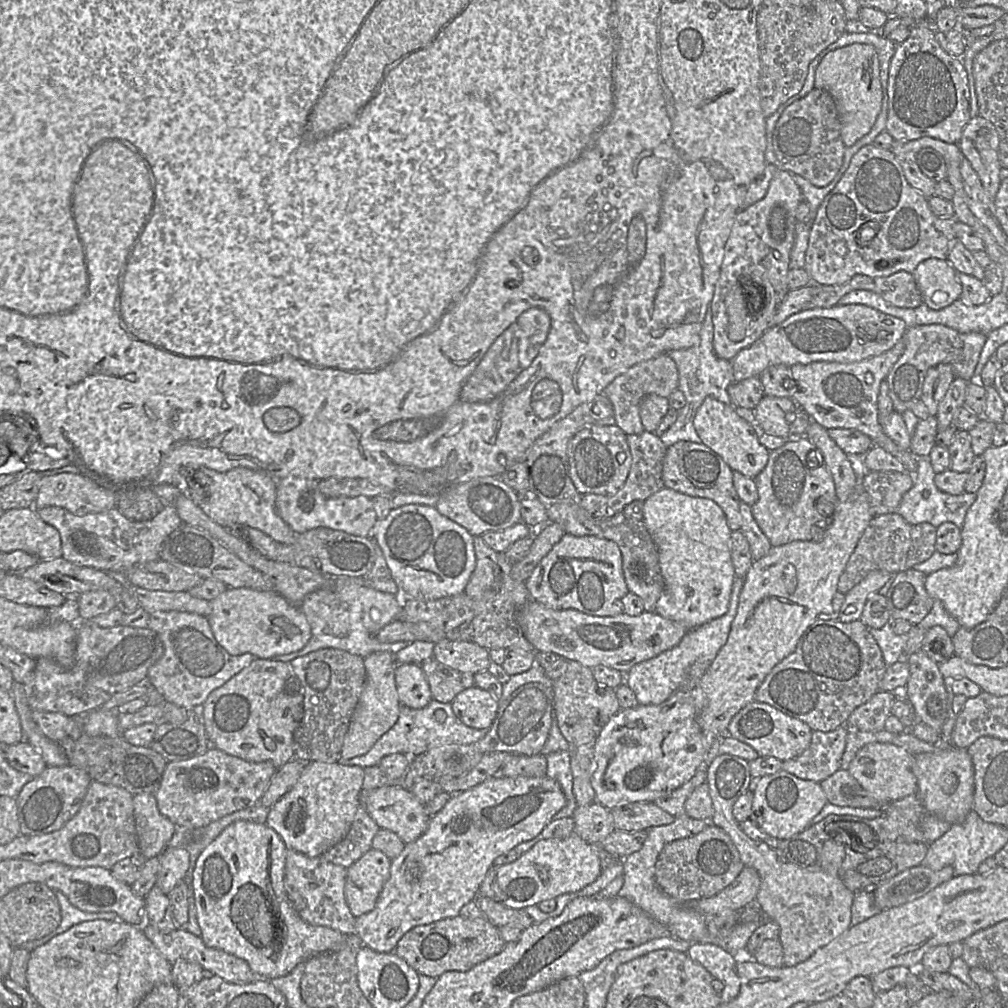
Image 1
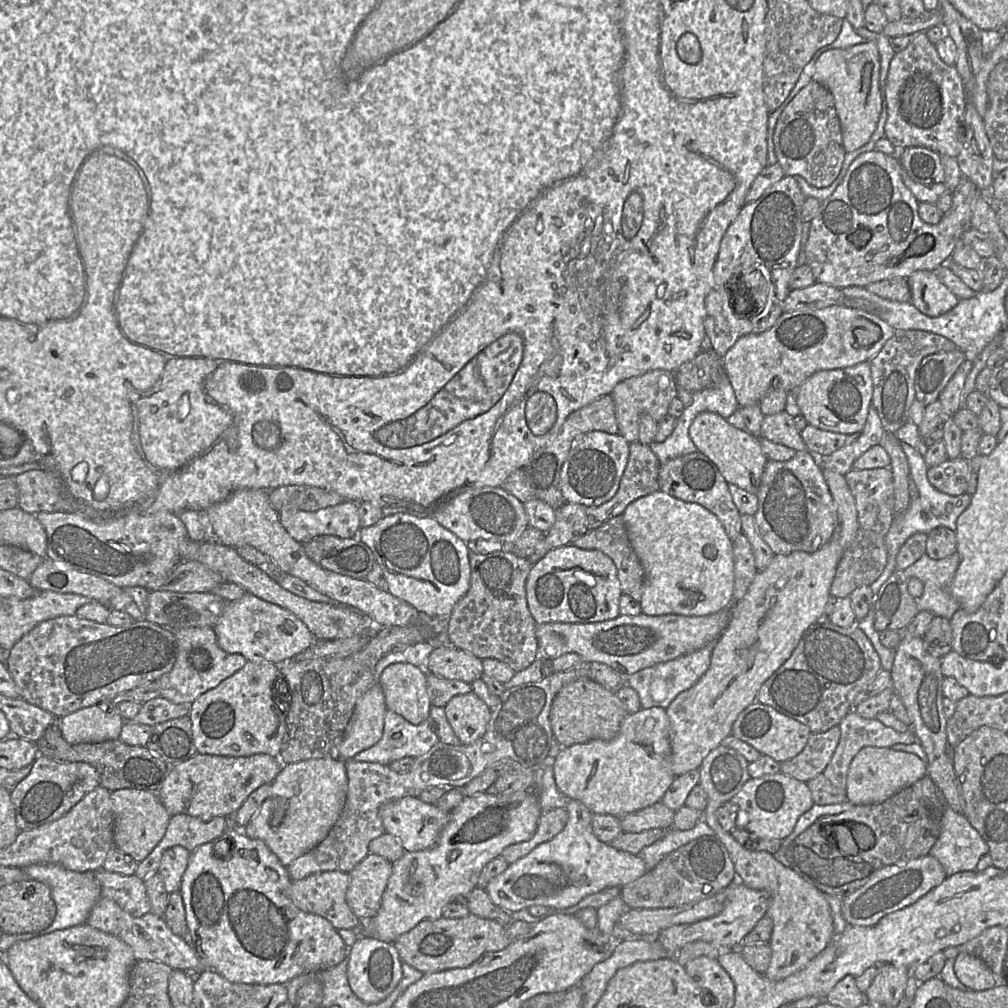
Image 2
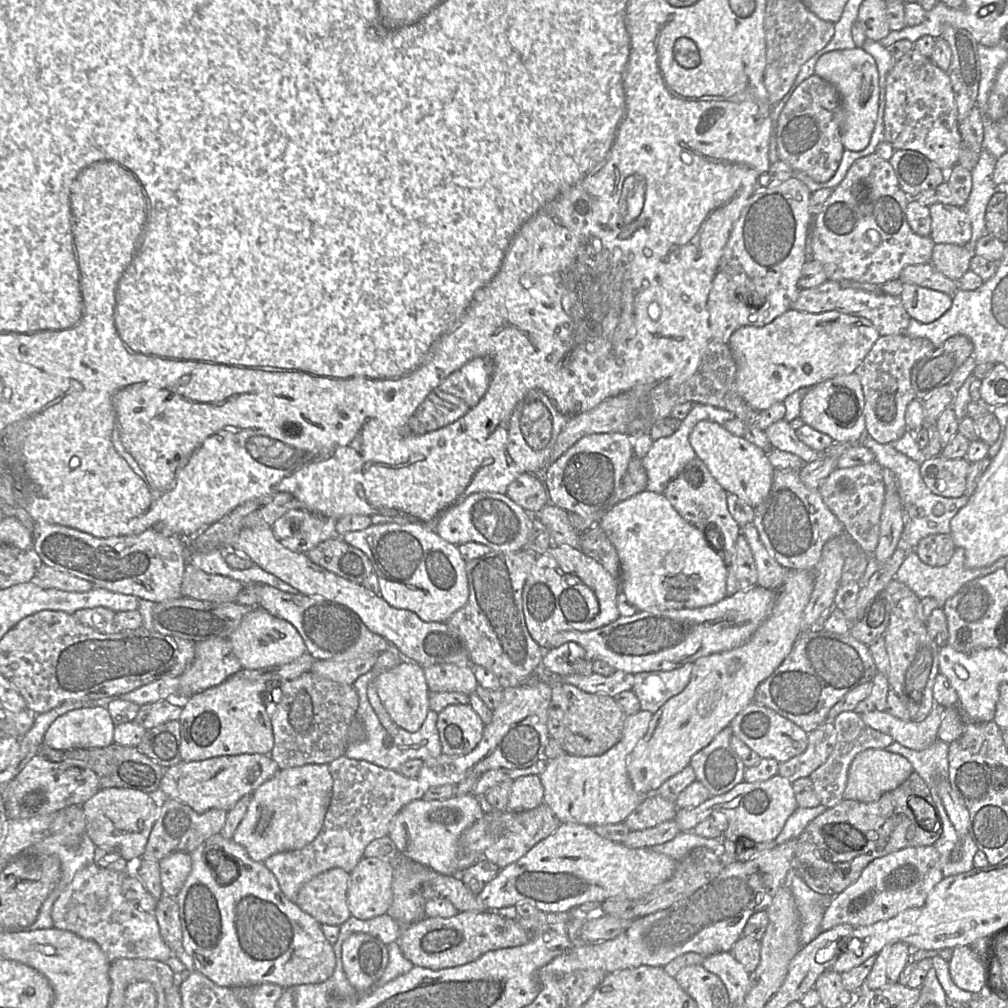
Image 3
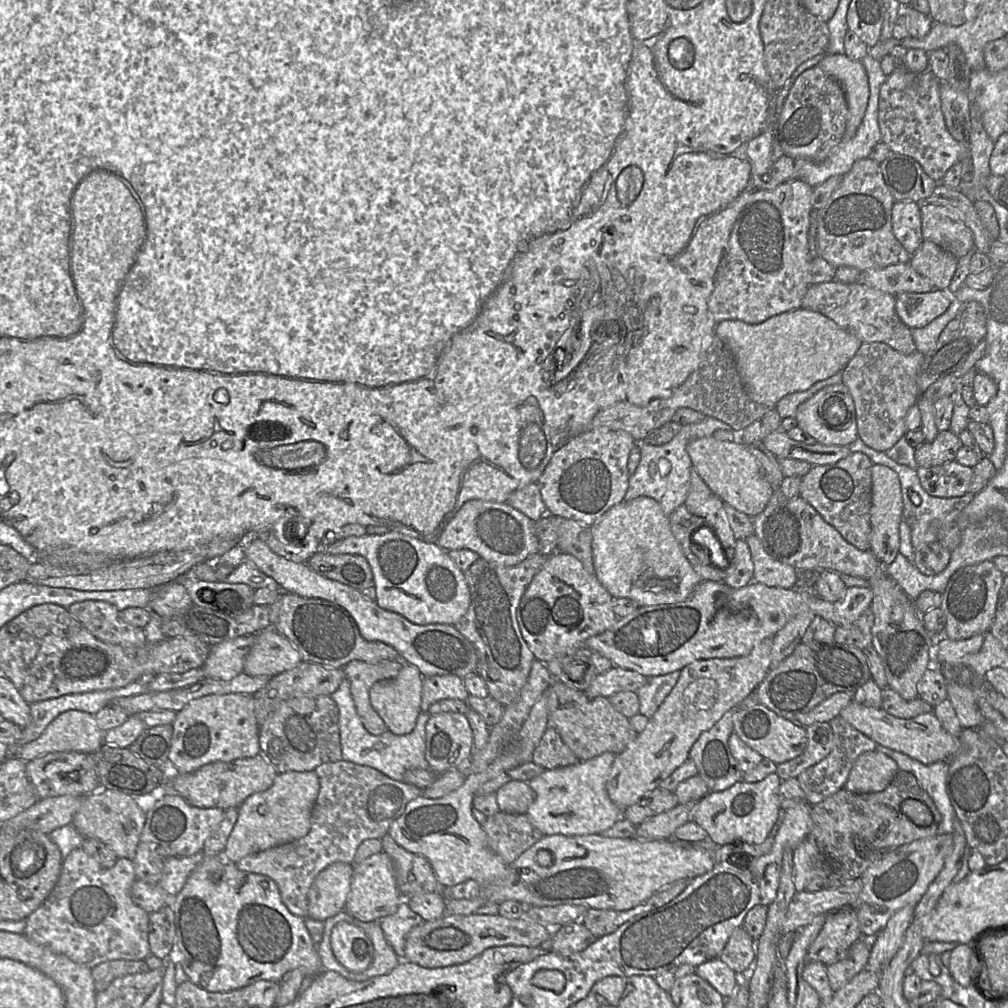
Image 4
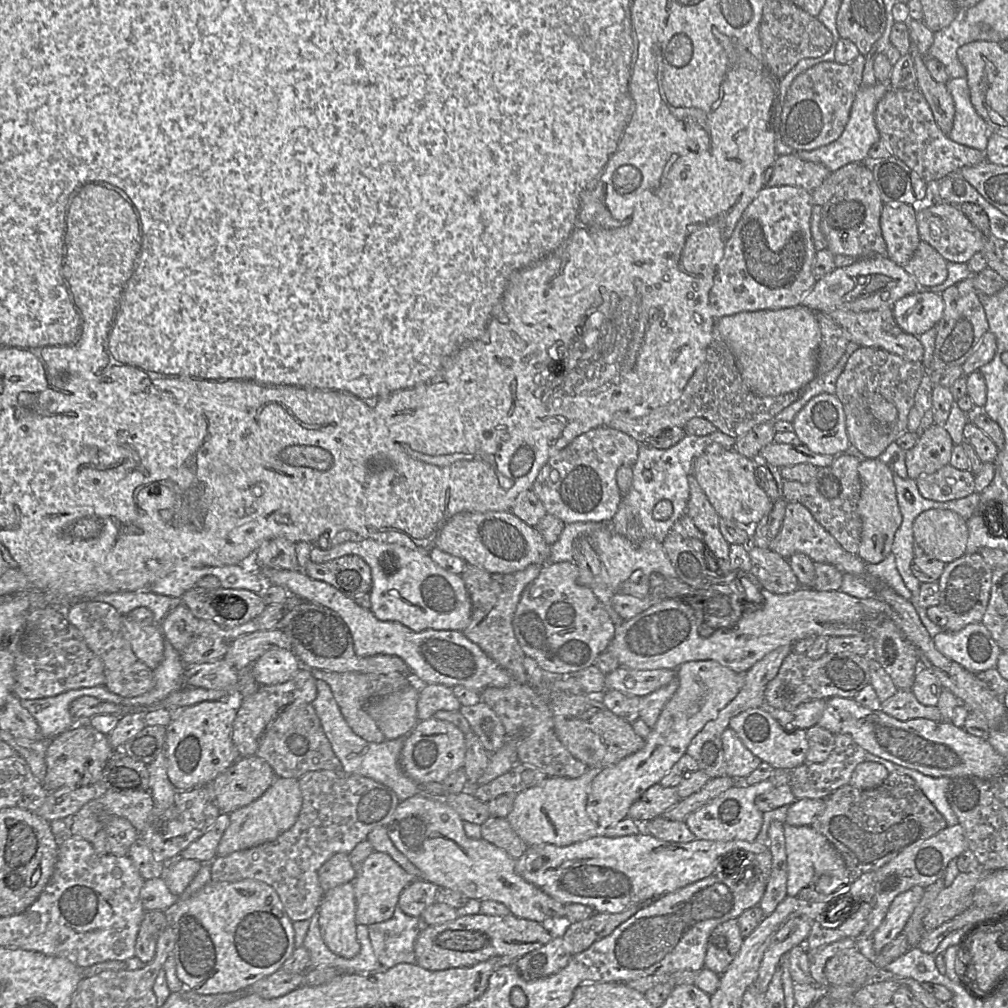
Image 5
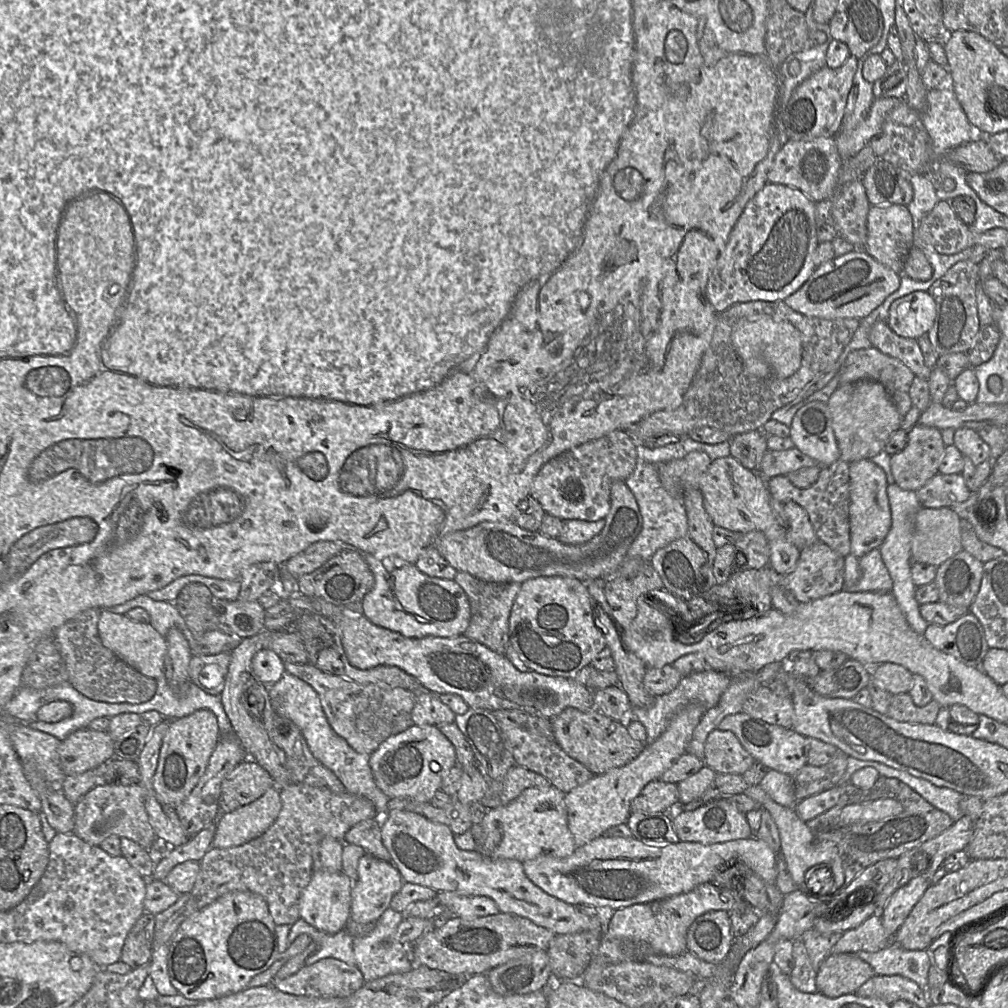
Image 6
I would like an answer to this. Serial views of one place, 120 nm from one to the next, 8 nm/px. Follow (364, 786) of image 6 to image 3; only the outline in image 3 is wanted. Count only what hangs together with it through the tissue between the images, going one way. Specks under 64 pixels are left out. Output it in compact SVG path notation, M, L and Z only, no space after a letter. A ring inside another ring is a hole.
M370 670L357 678L353 683L353 687L357 691L359 697L359 706L357 708L356 717L363 723L367 732L367 738L360 743L349 743L344 755L351 759L365 760L377 766L396 771L398 771L408 760L421 759L425 761L429 758L439 756L442 753L442 748L437 729L438 713L430 709L422 726L416 732L408 732L394 722L389 728L384 728L367 697L367 687L371 680L373 680L373 673ZM387 735L390 735L393 740L389 745L384 743L384 738Z

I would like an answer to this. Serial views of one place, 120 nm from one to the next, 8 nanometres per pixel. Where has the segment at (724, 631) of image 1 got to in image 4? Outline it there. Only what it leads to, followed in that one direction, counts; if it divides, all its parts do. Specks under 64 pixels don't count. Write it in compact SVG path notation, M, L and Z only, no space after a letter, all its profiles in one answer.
M678 670L648 678L647 683L636 692L640 700L639 713L650 720L675 687L680 674L681 671Z

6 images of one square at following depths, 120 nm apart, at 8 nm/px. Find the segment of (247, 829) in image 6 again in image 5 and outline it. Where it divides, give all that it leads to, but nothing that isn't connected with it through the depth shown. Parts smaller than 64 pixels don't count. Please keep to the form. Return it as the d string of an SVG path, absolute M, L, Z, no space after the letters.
M276 777L271 786L258 799L229 813L229 824L217 847L217 855L226 856L238 850L258 846L276 839L290 829L300 814L303 797L299 779Z

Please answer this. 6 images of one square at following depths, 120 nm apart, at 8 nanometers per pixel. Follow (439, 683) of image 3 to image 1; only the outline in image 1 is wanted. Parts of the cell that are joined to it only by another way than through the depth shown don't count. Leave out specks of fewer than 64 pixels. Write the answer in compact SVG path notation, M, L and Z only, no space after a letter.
M445 639L435 643L433 657L441 664L475 675L490 665L489 650L471 641Z

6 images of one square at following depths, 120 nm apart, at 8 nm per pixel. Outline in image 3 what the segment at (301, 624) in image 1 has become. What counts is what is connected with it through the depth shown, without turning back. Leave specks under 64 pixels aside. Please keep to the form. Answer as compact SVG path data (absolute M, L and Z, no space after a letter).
M255 606L241 620L228 637L232 650L244 669L261 669L290 663L307 652L303 638L288 621L275 617L260 606Z

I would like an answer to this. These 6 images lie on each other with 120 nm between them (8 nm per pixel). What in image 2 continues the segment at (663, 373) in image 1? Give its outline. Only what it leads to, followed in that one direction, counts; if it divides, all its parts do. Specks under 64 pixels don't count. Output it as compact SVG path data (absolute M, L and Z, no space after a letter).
M651 370L640 376L630 377L619 382L610 394L614 401L618 433L629 444L637 441L640 416L648 414L655 421L660 422L668 415L669 405L677 397L677 394L678 386L675 379L675 372L667 370Z

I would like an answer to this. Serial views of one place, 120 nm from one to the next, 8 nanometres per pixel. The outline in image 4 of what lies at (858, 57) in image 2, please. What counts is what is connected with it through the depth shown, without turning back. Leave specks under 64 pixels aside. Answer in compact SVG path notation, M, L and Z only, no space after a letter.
M845 54L827 55L817 66L819 66L825 74L837 80L844 91L847 102L847 123L844 137L851 139L855 136L863 120L869 100L870 91L866 70L860 60L850 59Z

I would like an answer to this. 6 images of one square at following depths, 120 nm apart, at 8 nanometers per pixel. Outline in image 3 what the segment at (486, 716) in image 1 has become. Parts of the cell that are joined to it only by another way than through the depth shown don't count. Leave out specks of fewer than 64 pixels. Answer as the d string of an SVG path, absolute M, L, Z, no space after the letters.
M470 704L445 707L437 718L442 753L468 754L481 740L484 728L483 721Z

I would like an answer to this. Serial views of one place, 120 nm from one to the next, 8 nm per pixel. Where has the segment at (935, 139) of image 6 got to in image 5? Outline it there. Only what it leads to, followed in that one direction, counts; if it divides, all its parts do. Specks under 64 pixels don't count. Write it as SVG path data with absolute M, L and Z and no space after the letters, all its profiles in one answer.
M950 78L945 84L955 106L953 127L948 137L959 144L986 152L993 132L971 103L966 78Z

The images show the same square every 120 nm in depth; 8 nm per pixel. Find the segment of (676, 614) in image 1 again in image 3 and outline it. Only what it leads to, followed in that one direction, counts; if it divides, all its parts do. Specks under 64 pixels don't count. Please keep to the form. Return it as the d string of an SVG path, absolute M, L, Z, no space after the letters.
M643 491L638 493L624 501L617 503L614 506L609 507L603 514L598 526L607 534L613 546L615 547L619 561L620 561L620 592L625 594L627 599L636 606L637 610L648 610L651 607L656 607L659 609L693 609L702 608L706 606L711 606L727 596L727 576L728 576L728 566L724 562L723 556L721 554L721 547L719 545L719 533L717 528L710 525L706 528L706 531L695 527L688 521L686 521L670 504L665 495L651 492Z

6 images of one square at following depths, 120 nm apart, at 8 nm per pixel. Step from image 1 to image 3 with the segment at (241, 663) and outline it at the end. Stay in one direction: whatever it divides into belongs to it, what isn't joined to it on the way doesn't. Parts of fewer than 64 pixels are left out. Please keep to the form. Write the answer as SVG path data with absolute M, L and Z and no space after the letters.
M228 638L195 642L195 657L179 677L177 693L191 698L197 693L217 686L242 669Z

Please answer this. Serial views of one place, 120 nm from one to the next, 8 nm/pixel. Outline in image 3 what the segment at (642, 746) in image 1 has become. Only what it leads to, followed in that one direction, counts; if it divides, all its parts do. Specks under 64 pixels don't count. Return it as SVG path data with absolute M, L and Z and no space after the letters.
M640 710L627 715L621 740L598 756L574 756L565 753L547 760L545 770L539 775L544 788L543 803L561 823L584 824L590 827L623 823L648 796L637 792L628 776L627 757L638 741L647 733L653 713Z

